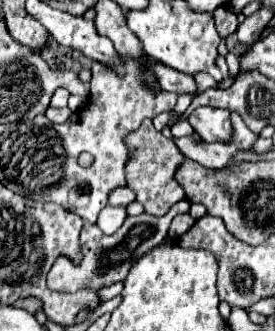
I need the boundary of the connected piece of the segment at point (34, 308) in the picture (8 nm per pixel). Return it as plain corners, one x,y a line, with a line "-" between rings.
32,296
32,298
20,298
20,300
16,300
16,306
28,310
30,314
36,314
36,312
42,308
42,302

